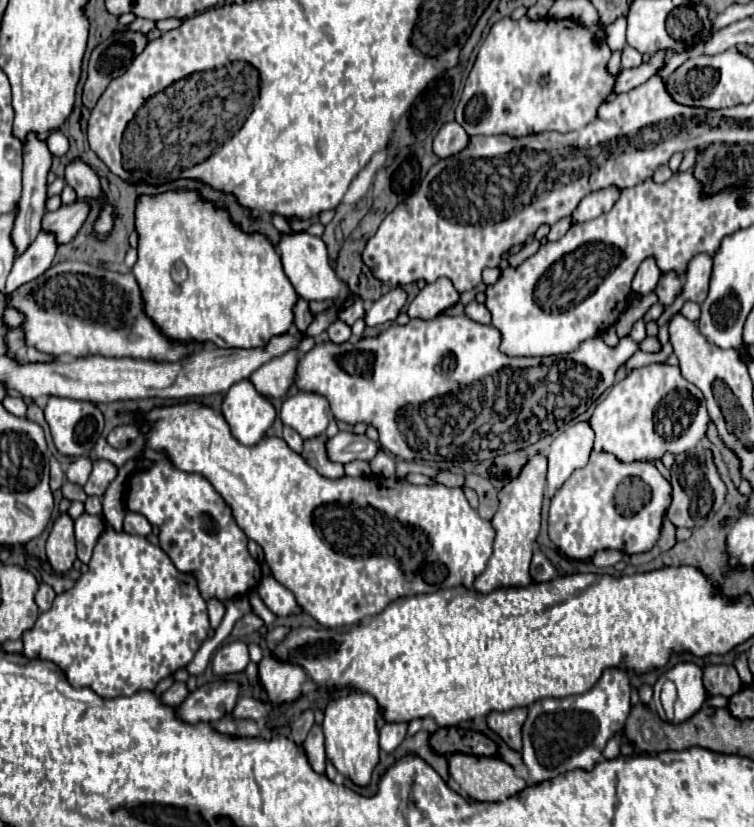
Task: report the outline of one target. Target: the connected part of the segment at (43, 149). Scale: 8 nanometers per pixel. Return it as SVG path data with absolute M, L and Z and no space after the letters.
M28 133L26 141L24 141L24 173L22 173L22 199L20 199L20 211L18 217L14 221L14 229L12 229L12 239L14 245L18 249L18 253L22 253L38 235L38 231L42 229L42 217L46 213L44 209L44 201L46 201L46 175L50 171L50 163L52 163L52 155L48 151L46 141L38 139L36 133Z

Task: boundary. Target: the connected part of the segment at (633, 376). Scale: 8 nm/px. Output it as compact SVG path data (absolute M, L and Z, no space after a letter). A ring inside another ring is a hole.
M650 363L632 369L626 379L612 385L604 401L600 401L590 417L596 433L594 449L614 453L618 459L654 461L666 451L678 455L696 447L704 437L710 423L706 399L702 391L682 377L680 367L666 363Z

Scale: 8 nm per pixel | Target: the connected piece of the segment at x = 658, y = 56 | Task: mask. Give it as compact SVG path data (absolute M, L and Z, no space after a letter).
M662 49L658 53L654 53L650 57L650 61L634 67L634 69L622 69L620 75L618 75L618 83L614 87L616 93L624 93L624 91L630 91L642 83L646 83L654 73L658 73L660 69L664 69L666 65L666 57L668 57L668 49Z

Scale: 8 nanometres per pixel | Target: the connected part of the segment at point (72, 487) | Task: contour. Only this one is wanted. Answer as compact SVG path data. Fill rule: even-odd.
M65 483L61 488L63 496L70 501L81 501L85 502L87 495L84 492L83 488L76 484Z

